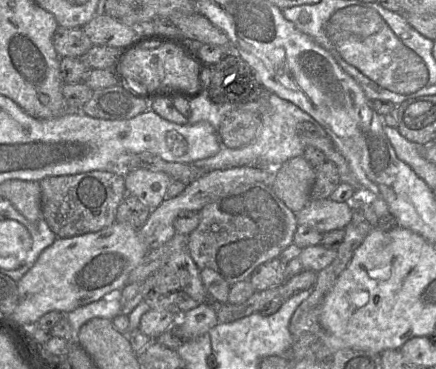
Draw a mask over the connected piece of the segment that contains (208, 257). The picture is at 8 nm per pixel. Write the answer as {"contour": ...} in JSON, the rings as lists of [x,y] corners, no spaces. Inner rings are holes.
{"contour":[[[251,183],[239,186],[199,211],[199,224],[188,236],[187,250],[199,270],[210,268],[223,277],[229,286],[249,280],[261,264],[278,258],[283,250],[293,243],[298,224],[296,215],[274,193],[270,185]]]}

